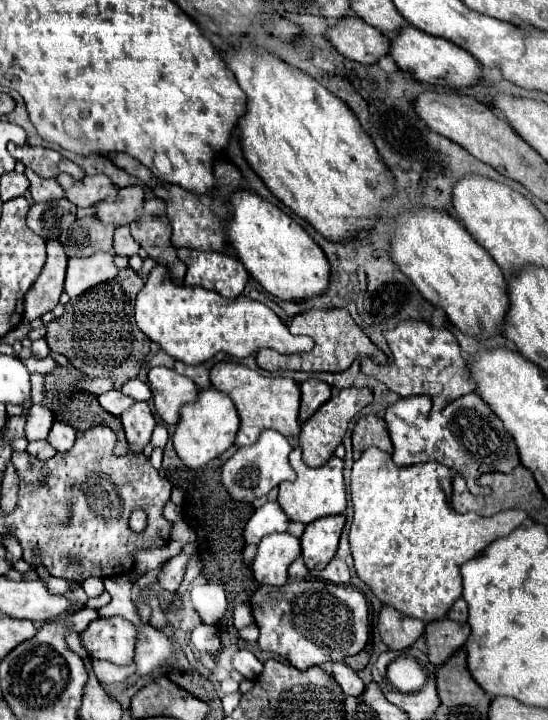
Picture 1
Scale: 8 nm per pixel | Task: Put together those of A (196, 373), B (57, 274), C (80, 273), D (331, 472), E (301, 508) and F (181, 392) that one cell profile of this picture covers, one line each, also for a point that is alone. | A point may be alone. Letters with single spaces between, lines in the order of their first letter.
A
B
C
D E
F

